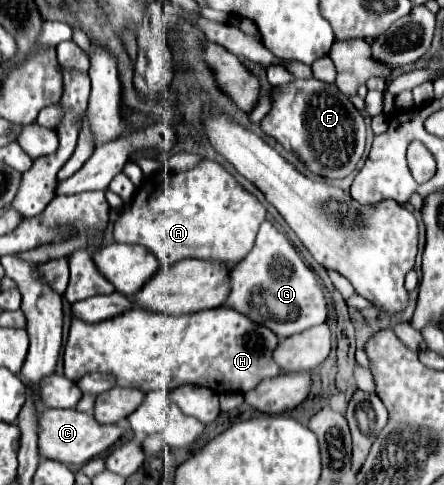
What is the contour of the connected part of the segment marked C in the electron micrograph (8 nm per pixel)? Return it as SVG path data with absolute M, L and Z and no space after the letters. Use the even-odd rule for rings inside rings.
M48 409L40 413L40 433L38 433L38 451L40 457L62 461L68 467L82 467L90 459L102 455L122 437L122 427L102 425L92 415L80 413L76 409Z

